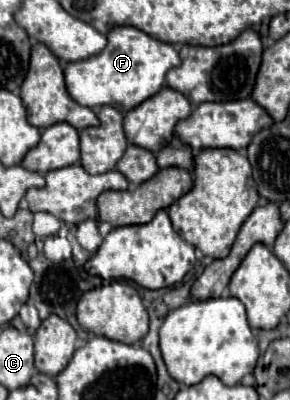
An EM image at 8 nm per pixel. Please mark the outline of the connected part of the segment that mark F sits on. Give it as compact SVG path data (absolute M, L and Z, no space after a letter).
M116 26L108 32L108 44L98 56L70 62L64 68L66 88L82 106L98 108L108 104L128 112L144 100L156 96L166 84L166 72L180 66L180 62L180 54L172 44L160 42L134 26Z

